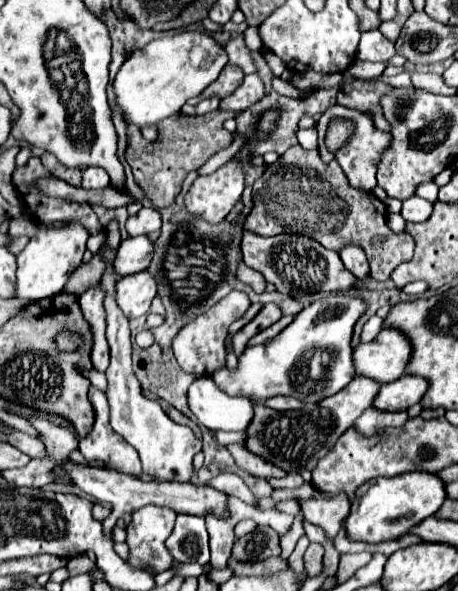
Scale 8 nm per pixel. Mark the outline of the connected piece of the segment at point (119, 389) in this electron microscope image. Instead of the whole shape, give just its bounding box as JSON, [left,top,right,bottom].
[102,252,202,482]

